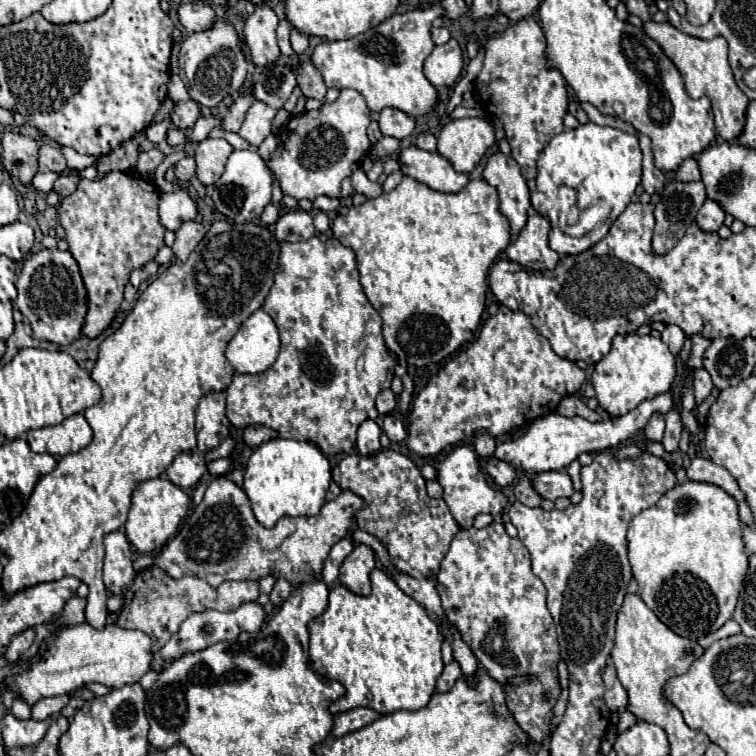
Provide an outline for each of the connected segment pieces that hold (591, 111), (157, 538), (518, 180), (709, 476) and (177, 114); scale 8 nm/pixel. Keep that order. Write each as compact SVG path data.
M580 102L580 106L586 112L589 120L593 123L596 123L598 125L609 125L620 130L624 130L625 132L628 132L630 134L638 134L638 132L634 130L632 125L622 120L618 120L617 118L614 118L614 116L604 116L590 103Z
M152 478L152 480L142 482L132 496L128 522L124 526L128 540L139 553L152 553L162 548L166 540L178 531L182 518L188 512L188 506L190 506L190 500L186 492L178 488L176 484L172 484L170 480Z
M502 152L492 154L484 168L484 180L498 190L500 212L508 218L510 232L516 238L526 224L530 208L530 192L518 164Z
M696 456L692 460L692 464L686 468L686 476L692 482L706 482L706 484L720 486L722 490L726 490L736 500L742 500L744 498L742 490L738 488L736 480L728 474L728 470L722 468L722 466L716 466L714 462L710 462L710 460L702 458L702 456Z
M176 102L174 104L174 112L172 112L172 122L180 128L180 130L188 130L194 126L194 122L200 118L200 106L198 102Z

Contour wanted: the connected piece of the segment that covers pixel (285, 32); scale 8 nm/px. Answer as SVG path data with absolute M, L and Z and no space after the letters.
M286 19L280 20L276 29L277 42L281 54L291 56L294 51L290 44L290 30L291 26Z

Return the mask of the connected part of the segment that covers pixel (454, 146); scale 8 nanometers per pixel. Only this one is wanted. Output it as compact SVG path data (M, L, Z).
M484 118L450 120L438 136L438 154L442 154L456 172L472 172L494 142L494 128Z

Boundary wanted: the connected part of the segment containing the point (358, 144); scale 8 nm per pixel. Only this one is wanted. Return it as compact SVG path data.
M342 90L338 100L322 104L320 110L304 112L286 122L280 132L276 150L264 162L278 180L280 190L296 200L318 196L340 196L340 184L360 168L364 156L370 150L366 128L370 124L370 110L364 98L354 90Z

